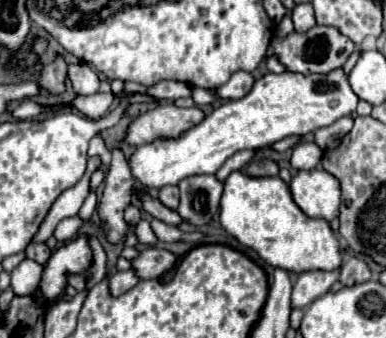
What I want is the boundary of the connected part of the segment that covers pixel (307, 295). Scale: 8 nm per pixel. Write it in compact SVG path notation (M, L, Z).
M305 271L299 275L297 283L293 285L291 307L305 309L311 301L325 295L331 285L339 279L339 271Z

